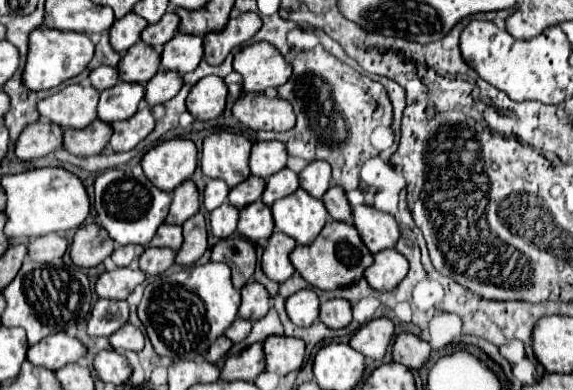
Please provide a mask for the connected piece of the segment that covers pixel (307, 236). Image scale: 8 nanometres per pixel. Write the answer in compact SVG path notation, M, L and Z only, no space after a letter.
M302 188L272 204L274 228L286 232L298 244L312 244L328 220L322 200L310 196Z

